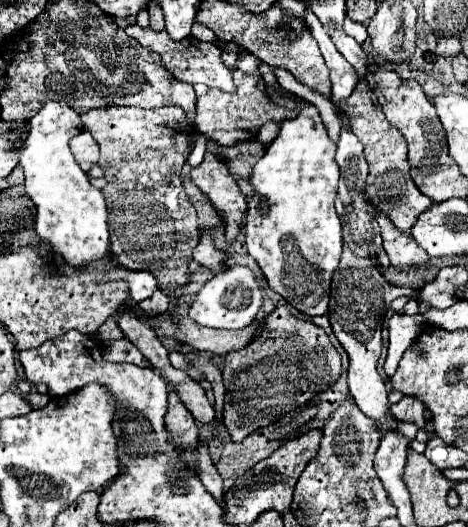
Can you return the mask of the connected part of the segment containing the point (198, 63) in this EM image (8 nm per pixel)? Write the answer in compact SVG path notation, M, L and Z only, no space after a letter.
M126 25L126 33L130 37L134 37L138 43L142 43L144 47L148 47L150 51L160 53L164 67L176 77L176 81L184 81L184 83L204 83L208 87L218 87L222 91L232 91L234 89L234 81L232 81L232 71L222 63L220 59L220 49L214 43L206 43L200 41L196 37L186 37L184 41L174 41L168 37L166 29L162 31L154 31L150 27L140 27L140 25Z

